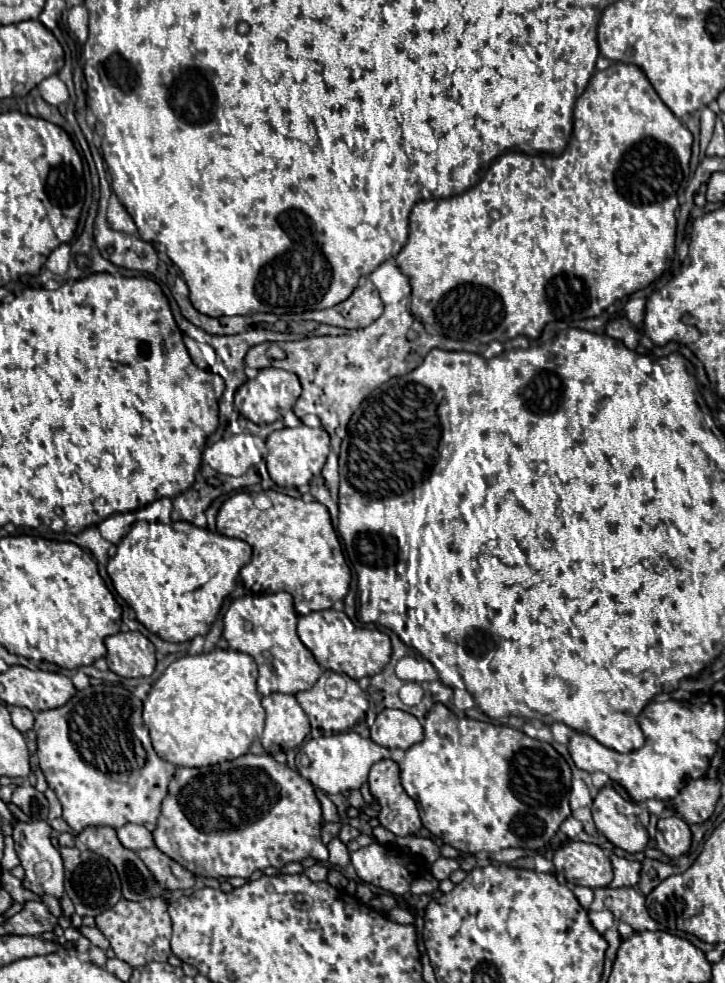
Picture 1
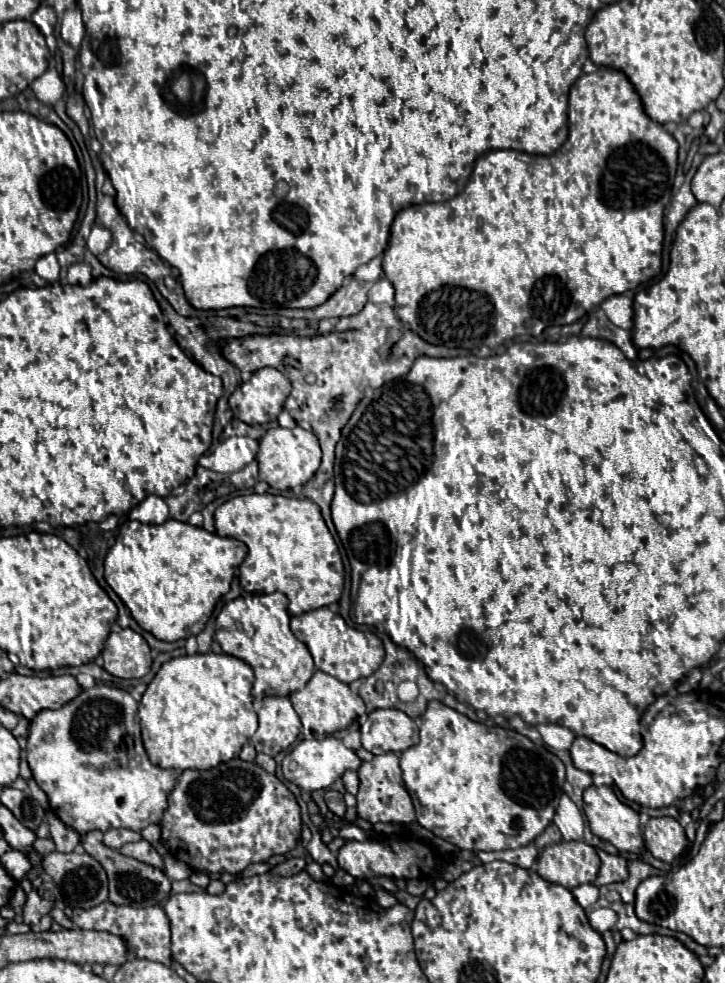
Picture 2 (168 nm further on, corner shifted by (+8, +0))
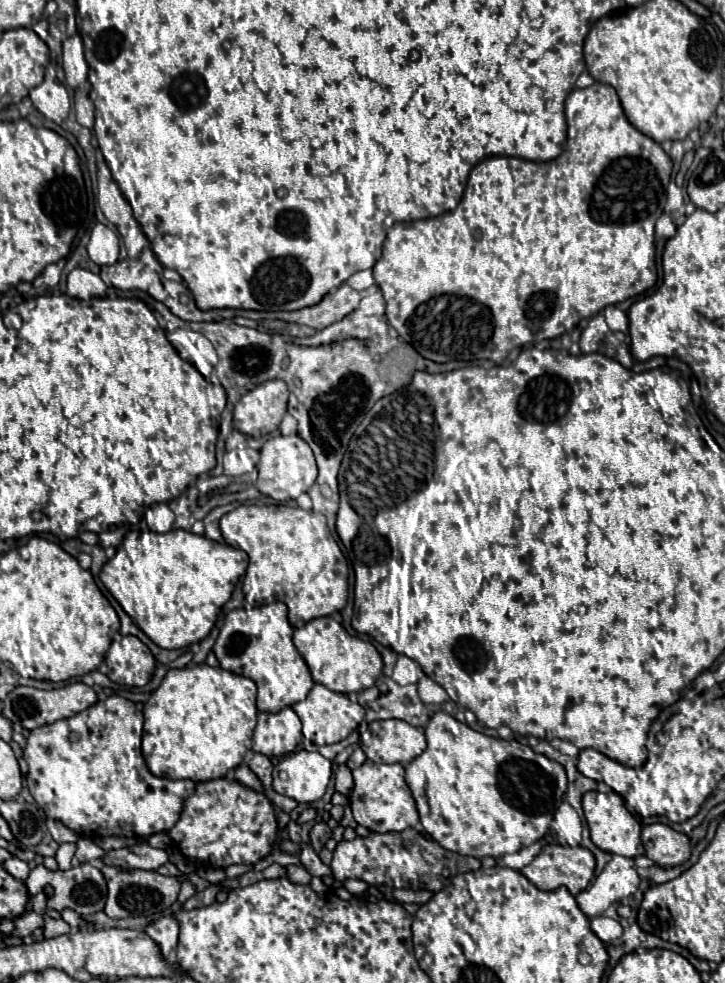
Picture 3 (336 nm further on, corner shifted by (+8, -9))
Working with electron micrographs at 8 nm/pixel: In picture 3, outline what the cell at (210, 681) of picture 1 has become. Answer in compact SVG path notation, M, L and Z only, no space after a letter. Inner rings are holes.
M200 663L196 667L170 669L160 687L150 695L144 705L144 735L142 755L148 769L156 777L166 779L190 779L194 783L220 779L242 763L244 753L252 745L252 733L256 729L256 685L252 679L224 671L222 667L210 667Z

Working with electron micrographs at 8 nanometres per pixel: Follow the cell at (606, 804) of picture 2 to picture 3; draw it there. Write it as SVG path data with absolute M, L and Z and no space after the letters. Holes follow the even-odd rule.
M588 791L582 799L582 807L584 807L586 823L590 827L590 837L596 847L600 847L602 851L608 851L612 855L622 855L622 857L630 857L630 859L644 855L644 847L640 841L640 823L626 809L624 799L618 793Z

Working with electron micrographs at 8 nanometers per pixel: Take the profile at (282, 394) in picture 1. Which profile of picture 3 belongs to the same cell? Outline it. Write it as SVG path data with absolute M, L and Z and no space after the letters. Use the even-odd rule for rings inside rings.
M278 379L256 385L236 403L234 427L252 437L274 433L286 413L288 395L286 383Z

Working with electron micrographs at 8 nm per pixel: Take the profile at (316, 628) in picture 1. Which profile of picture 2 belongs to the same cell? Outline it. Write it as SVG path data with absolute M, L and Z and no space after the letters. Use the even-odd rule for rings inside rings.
M318 608L300 616L292 616L290 628L294 636L308 646L316 668L338 678L344 684L370 676L384 660L384 648L378 636L374 636L372 632L360 632L356 628L350 628L340 614L334 614L328 608Z

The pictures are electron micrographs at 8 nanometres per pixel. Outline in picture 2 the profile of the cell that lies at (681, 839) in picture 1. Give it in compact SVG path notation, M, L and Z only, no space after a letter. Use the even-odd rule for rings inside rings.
M670 816L650 818L650 822L644 828L644 840L646 850L662 862L672 862L688 844L684 828L678 820Z

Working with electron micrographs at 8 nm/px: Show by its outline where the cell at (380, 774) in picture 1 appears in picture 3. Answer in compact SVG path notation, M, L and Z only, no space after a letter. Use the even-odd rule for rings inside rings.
M364 761L358 769L354 769L354 789L348 799L354 819L374 833L390 833L418 827L416 803L404 781L404 767L400 763L378 765L372 761Z

